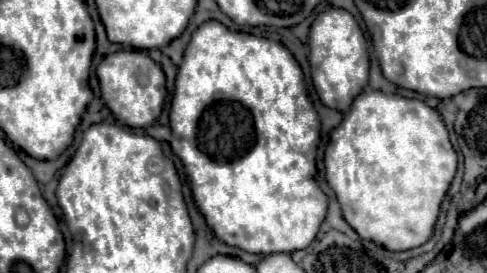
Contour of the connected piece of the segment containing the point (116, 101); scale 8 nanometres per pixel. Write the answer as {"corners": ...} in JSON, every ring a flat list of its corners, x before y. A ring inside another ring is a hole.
{"corners":[[120,50,108,54,96,68,96,76,100,82,100,94,104,104,114,112,114,116,130,126,130,128,146,128,150,126,162,112,164,96,166,96,166,76,162,68,140,50]]}

